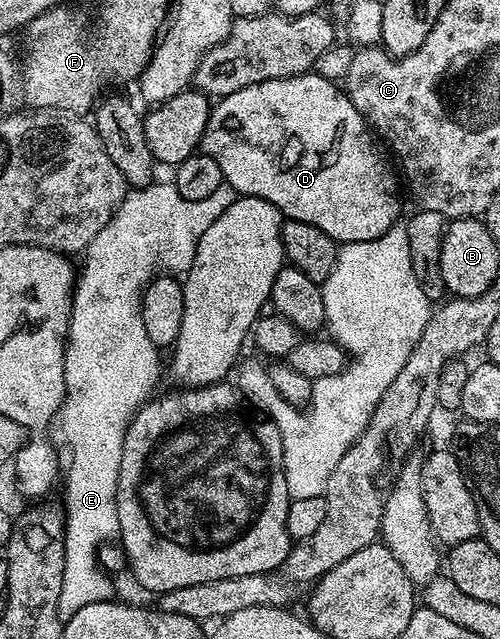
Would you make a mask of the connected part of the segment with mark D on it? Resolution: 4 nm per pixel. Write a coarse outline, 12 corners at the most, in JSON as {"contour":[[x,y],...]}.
{"contour":[[315,71],[211,106],[237,194],[337,243],[397,224],[364,116]]}

